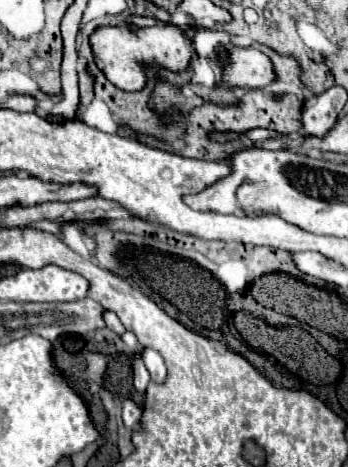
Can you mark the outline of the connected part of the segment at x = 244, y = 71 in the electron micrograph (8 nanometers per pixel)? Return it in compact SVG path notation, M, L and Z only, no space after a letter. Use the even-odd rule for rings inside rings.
M227 44L227 50L231 52L229 64L225 66L223 80L227 86L237 86L237 88L265 88L273 84L275 72L271 60L251 48L251 46L237 46L237 44Z

